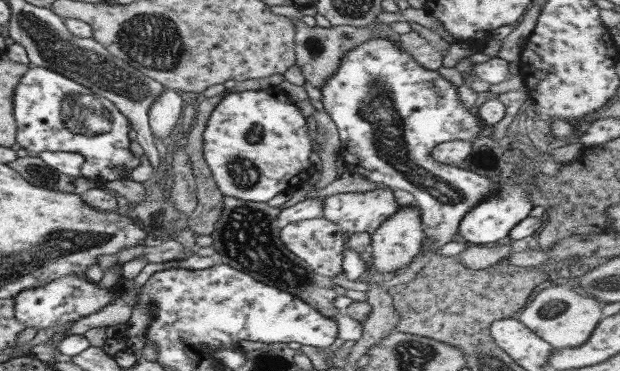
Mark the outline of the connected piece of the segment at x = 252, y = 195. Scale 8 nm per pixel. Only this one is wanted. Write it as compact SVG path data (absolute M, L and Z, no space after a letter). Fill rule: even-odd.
M276 86L224 95L212 108L203 133L203 156L223 195L258 203L292 191L297 182L311 174L311 145L307 119L286 92Z

